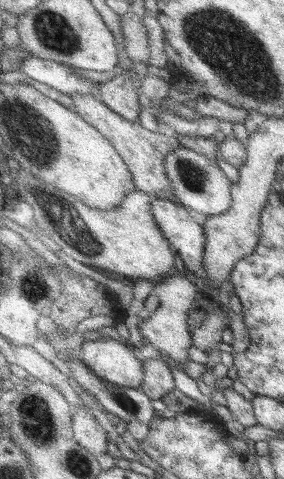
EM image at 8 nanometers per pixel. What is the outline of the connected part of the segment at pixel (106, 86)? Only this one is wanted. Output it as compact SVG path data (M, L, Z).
M124 72L110 81L102 83L100 86L100 98L106 106L110 106L114 112L131 120L139 122L140 110L140 93L142 88L134 86L131 75Z

